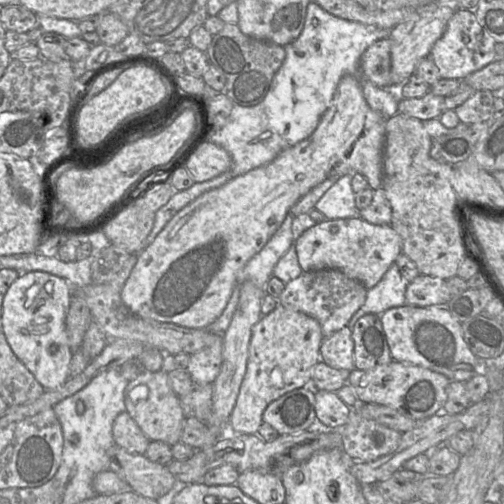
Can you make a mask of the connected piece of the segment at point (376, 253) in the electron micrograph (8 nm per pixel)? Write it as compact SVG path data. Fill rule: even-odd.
M339 218L317 223L304 231L295 241L298 262L303 272L336 269L362 283L366 289L374 287L384 276L396 258L402 253L402 241L390 225L375 225L362 218Z

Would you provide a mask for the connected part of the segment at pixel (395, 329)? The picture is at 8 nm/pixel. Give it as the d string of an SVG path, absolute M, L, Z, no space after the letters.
M404 305L380 315L392 359L440 373L450 381L467 382L476 375L477 357L464 340L461 323L446 306Z

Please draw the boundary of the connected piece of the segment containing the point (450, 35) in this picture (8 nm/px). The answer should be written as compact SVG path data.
M460 9L449 19L442 36L434 43L429 57L437 66L441 78L463 80L496 59L496 42L479 24L474 10Z

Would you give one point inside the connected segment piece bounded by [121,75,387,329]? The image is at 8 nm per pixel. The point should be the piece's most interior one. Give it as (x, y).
(186, 276)

